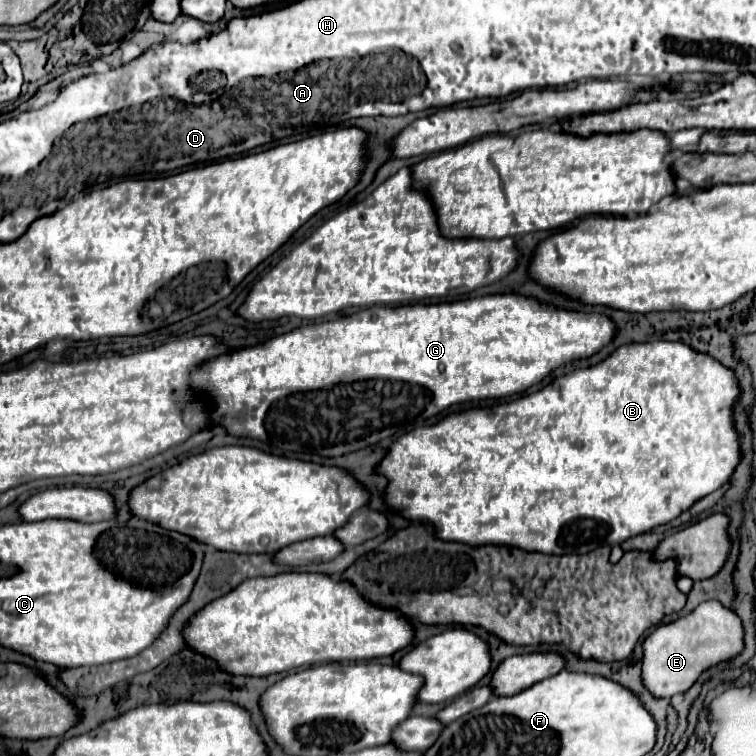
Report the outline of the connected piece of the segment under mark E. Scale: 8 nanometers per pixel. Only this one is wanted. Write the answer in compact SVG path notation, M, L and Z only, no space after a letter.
M707 600L707 602L701 602L691 614L687 616L681 616L665 626L659 626L651 636L647 636L647 640L643 642L643 680L645 680L645 686L655 694L655 696L661 696L661 698L671 698L675 694L681 694L681 692L687 692L695 682L697 678L707 672L709 668L721 664L721 662L727 662L735 656L739 656L745 648L745 626L741 622L741 618L737 616L737 612L733 608L727 608L723 606L719 600Z

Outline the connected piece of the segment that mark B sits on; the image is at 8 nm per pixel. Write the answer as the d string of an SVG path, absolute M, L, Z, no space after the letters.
M651 342L651 344L629 344L617 348L609 358L597 366L581 368L563 376L563 382L549 384L537 392L519 396L511 402L501 402L493 406L473 406L461 412L447 414L437 424L415 428L401 438L397 438L385 460L377 466L381 474L387 476L389 486L385 500L393 510L399 510L403 516L413 522L431 522L437 530L437 536L453 542L477 544L507 544L517 546L529 552L545 554L587 554L599 546L621 544L635 534L643 534L653 526L665 524L679 514L687 512L695 502L707 494L719 490L729 482L729 476L735 472L743 458L741 436L735 426L733 406L739 402L739 380L735 372L723 366L719 360L709 354L697 352L683 342Z

